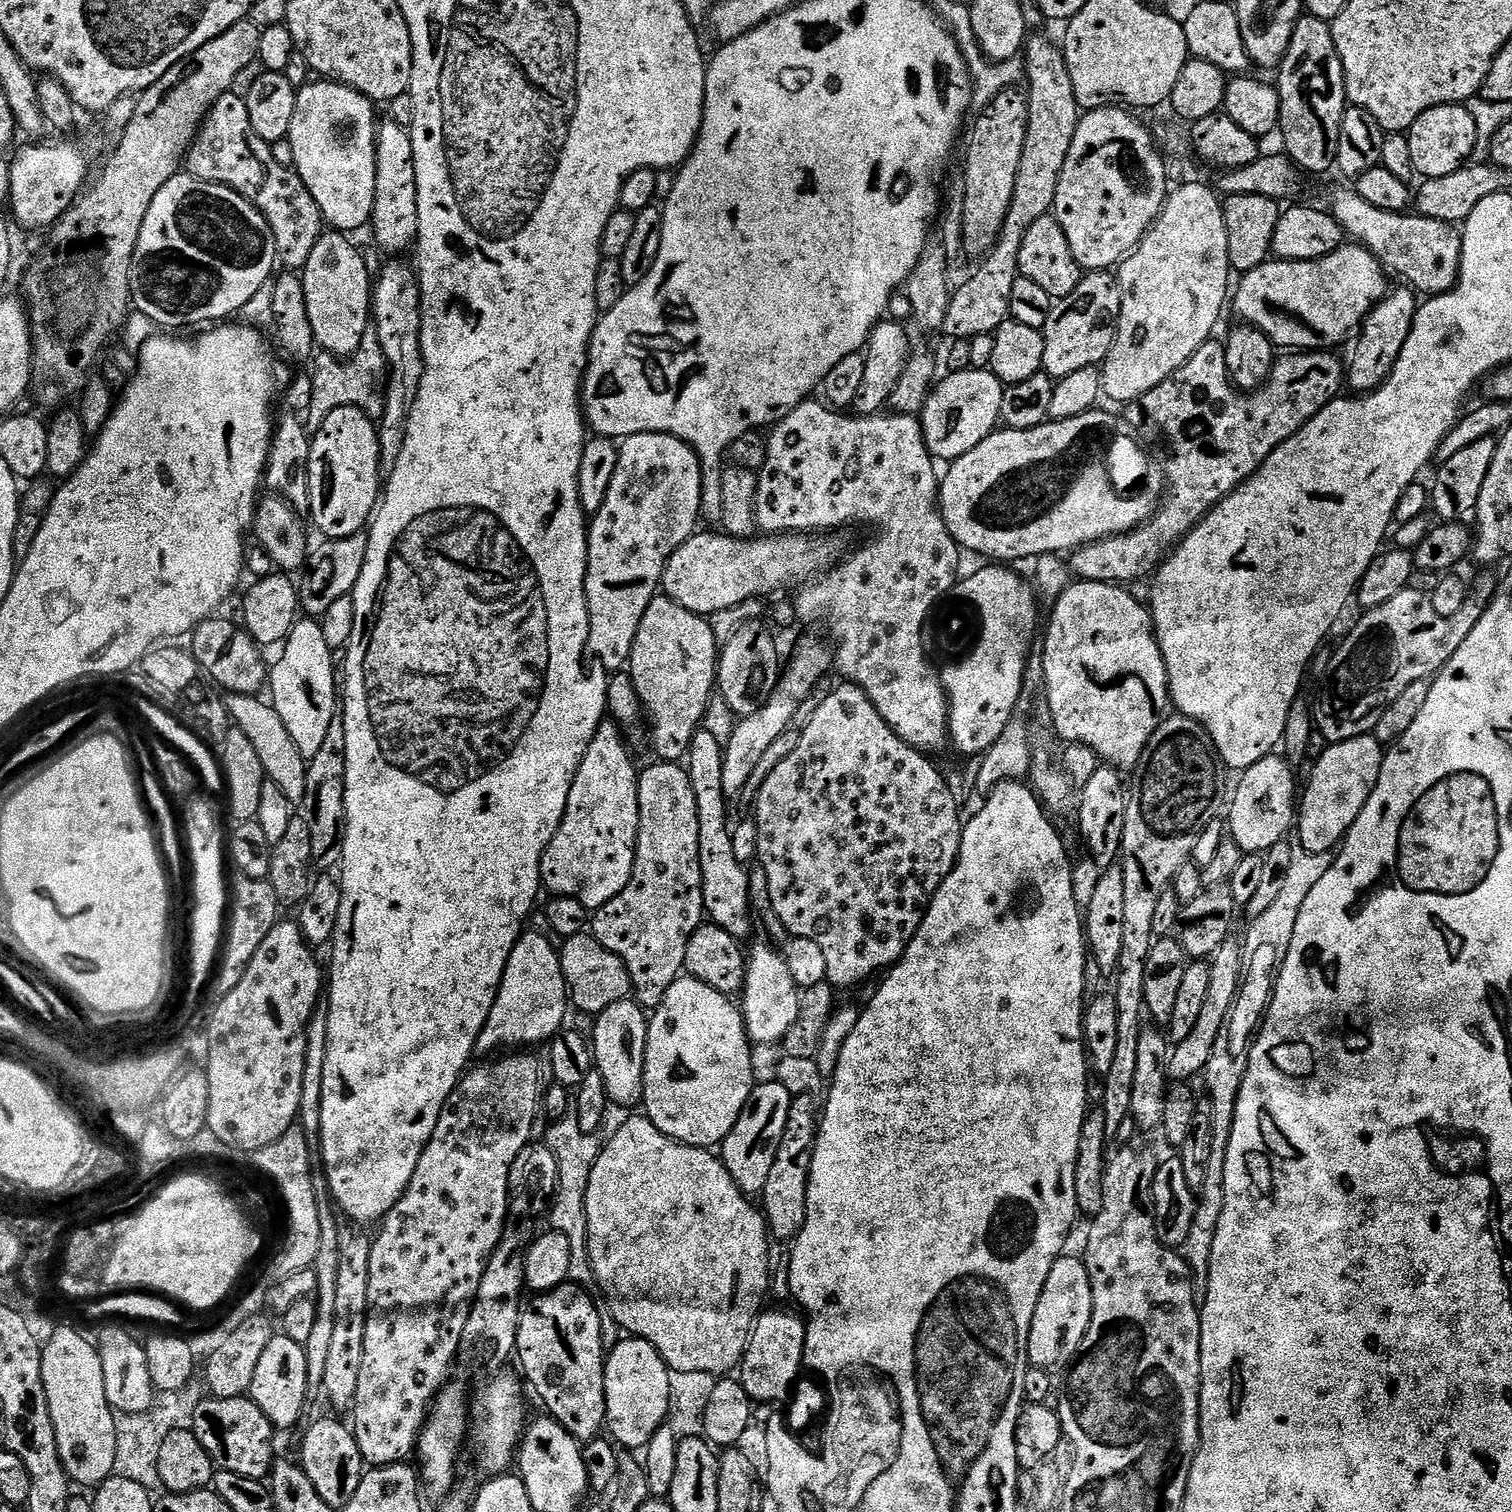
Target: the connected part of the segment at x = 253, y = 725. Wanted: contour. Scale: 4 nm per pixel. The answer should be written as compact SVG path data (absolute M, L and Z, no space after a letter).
M232 694L225 699L225 706L235 727L240 728L246 738L251 740L265 777L277 785L292 804L301 803L305 796L307 761L290 738L285 723L279 718L276 710L269 703L264 703L255 695Z

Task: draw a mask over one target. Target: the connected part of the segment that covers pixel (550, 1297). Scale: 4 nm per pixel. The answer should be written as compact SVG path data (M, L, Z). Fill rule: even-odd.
M565 1282L552 1292L537 1295L536 1301L521 1311L515 1355L525 1376L530 1378L537 1394L546 1404L549 1415L577 1440L589 1442L599 1435L599 1431L603 1431L607 1423L604 1374L606 1351L597 1301L592 1301L583 1291L587 1292L579 1283Z

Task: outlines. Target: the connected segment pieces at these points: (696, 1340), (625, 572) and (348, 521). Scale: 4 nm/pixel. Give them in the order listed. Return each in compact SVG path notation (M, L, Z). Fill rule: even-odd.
M637 1114L633 1120L626 1121L609 1140L606 1140L594 1162L594 1170L590 1170L590 1186L586 1186L586 1206L582 1209L583 1216L588 1219L590 1271L595 1283L600 1283L605 1296L603 1299L619 1327L625 1333L653 1344L671 1371L728 1374L731 1373L728 1372L731 1368L733 1371L740 1364L757 1317L765 1307L764 1295L768 1292L768 1275L772 1272L772 1252L768 1249L768 1221L763 1211L748 1201L751 1199L734 1182L734 1178L726 1170L723 1159L715 1151L697 1149L694 1156L700 1163L698 1166L682 1166L676 1163L676 1158L680 1157L682 1152L683 1145L662 1134L643 1114Z
M657 432L625 436L619 441L617 466L610 478L605 500L588 524L588 565L584 579L590 622L587 651L596 655L597 662L608 674L621 671L631 661L642 614L646 614L646 606L650 606L650 602L658 595L668 559L674 550L678 550L678 546L694 535L701 523L701 496L700 460L684 442Z
M360 408L335 409L322 422L316 436L311 437L308 462L308 500L306 510L312 515L312 524L329 540L344 539L361 533L371 521L382 494L382 477L379 472L378 428Z

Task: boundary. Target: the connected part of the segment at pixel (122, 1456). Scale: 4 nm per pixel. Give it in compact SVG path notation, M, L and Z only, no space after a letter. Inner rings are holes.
M195 1377L181 1391L164 1391L157 1395L157 1403L138 1414L126 1414L115 1411L117 1452L114 1471L117 1475L130 1478L144 1488L158 1488L160 1476L158 1456L164 1439L176 1429L191 1429L196 1408L209 1395L208 1385L203 1377Z

